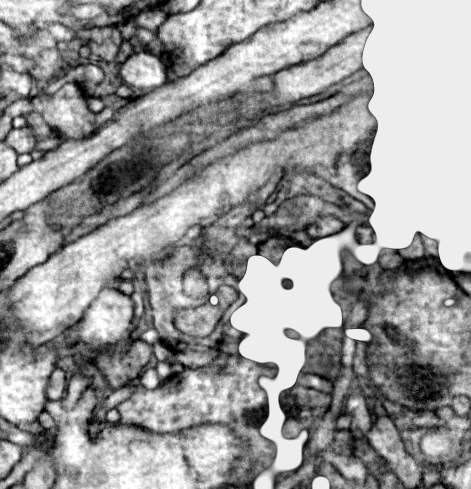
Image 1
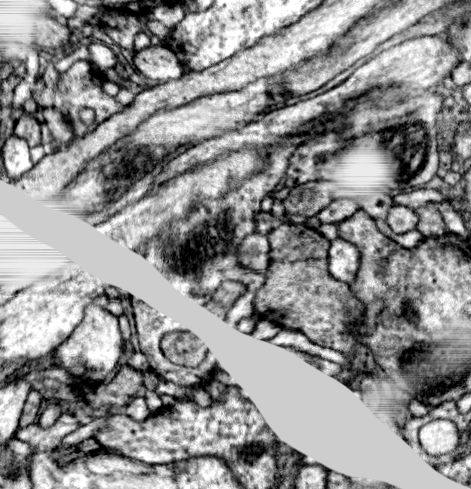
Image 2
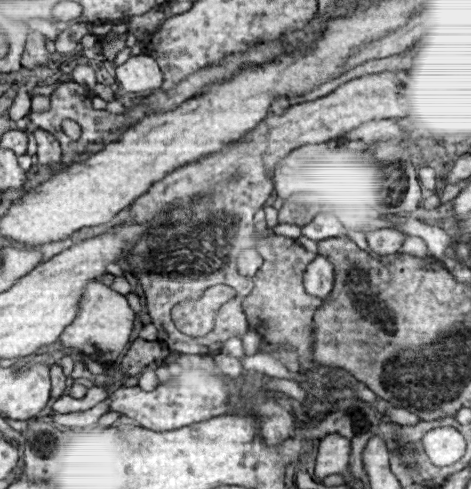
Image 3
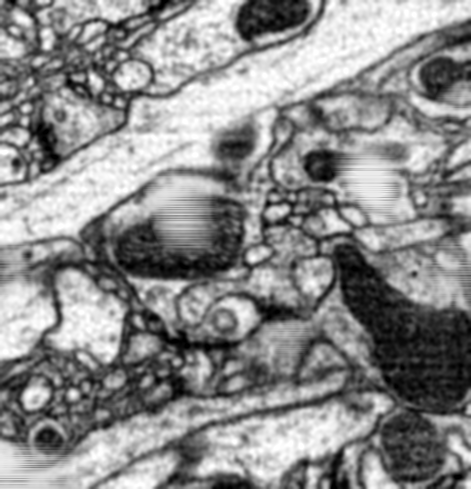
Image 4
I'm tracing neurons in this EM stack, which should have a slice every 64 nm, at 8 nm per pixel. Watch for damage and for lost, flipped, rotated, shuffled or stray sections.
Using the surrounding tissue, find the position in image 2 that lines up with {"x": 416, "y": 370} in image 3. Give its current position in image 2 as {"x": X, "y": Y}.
{"x": 429, "y": 359}

